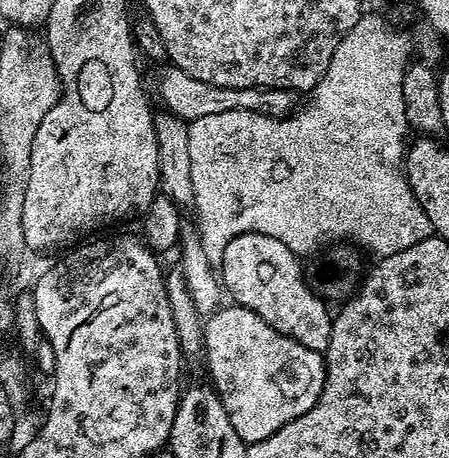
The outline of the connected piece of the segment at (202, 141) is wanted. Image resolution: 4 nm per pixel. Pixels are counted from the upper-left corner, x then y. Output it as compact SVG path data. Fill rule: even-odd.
M221 111L221 115L207 115L205 119L190 122L187 130L189 131L189 160L193 170L193 199L195 200L193 216L199 220L197 238L201 243L201 251L205 251L205 259L209 259L212 267L222 266L225 247L229 247L232 239L246 233L267 235L269 239L277 239L285 243L285 247L289 247L289 251L293 251L296 255L315 253L323 248L326 250L334 246L338 242L335 240L340 237L343 240L340 242L350 243L352 246L360 245L361 248L376 253L376 258L379 259L397 255L397 251L405 251L405 247L413 247L413 243L421 243L421 239L432 236L429 216L425 215L421 203L417 203L413 191L407 186L406 176L395 169L387 172L387 169L383 169L383 165L375 165L375 161L355 161L355 149L351 149L351 145L343 145L339 137L331 137L331 129L327 129L327 125L319 121L319 117L301 117L295 113L281 118L266 117L249 111Z

